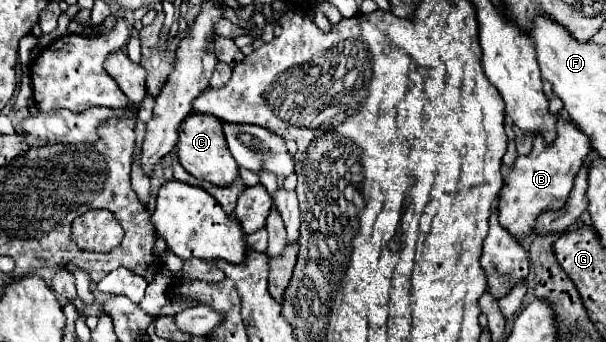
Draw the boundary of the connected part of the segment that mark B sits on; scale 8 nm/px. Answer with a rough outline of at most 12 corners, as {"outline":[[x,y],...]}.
{"outline":[[558,118],[516,158],[498,198],[498,222],[522,242],[536,218],[564,206],[590,138]]}

